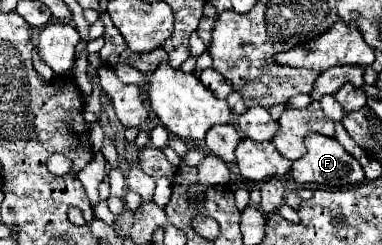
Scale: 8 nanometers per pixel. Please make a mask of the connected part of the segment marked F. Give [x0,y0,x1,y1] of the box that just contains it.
[291,133,365,189]

